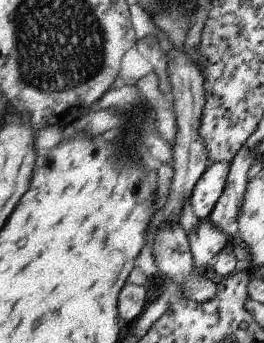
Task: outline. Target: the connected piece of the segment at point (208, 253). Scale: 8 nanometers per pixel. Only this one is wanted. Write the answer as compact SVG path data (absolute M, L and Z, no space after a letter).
M210 216L200 219L198 228L187 237L194 264L201 272L214 262L214 258L230 240L226 232L212 226Z

